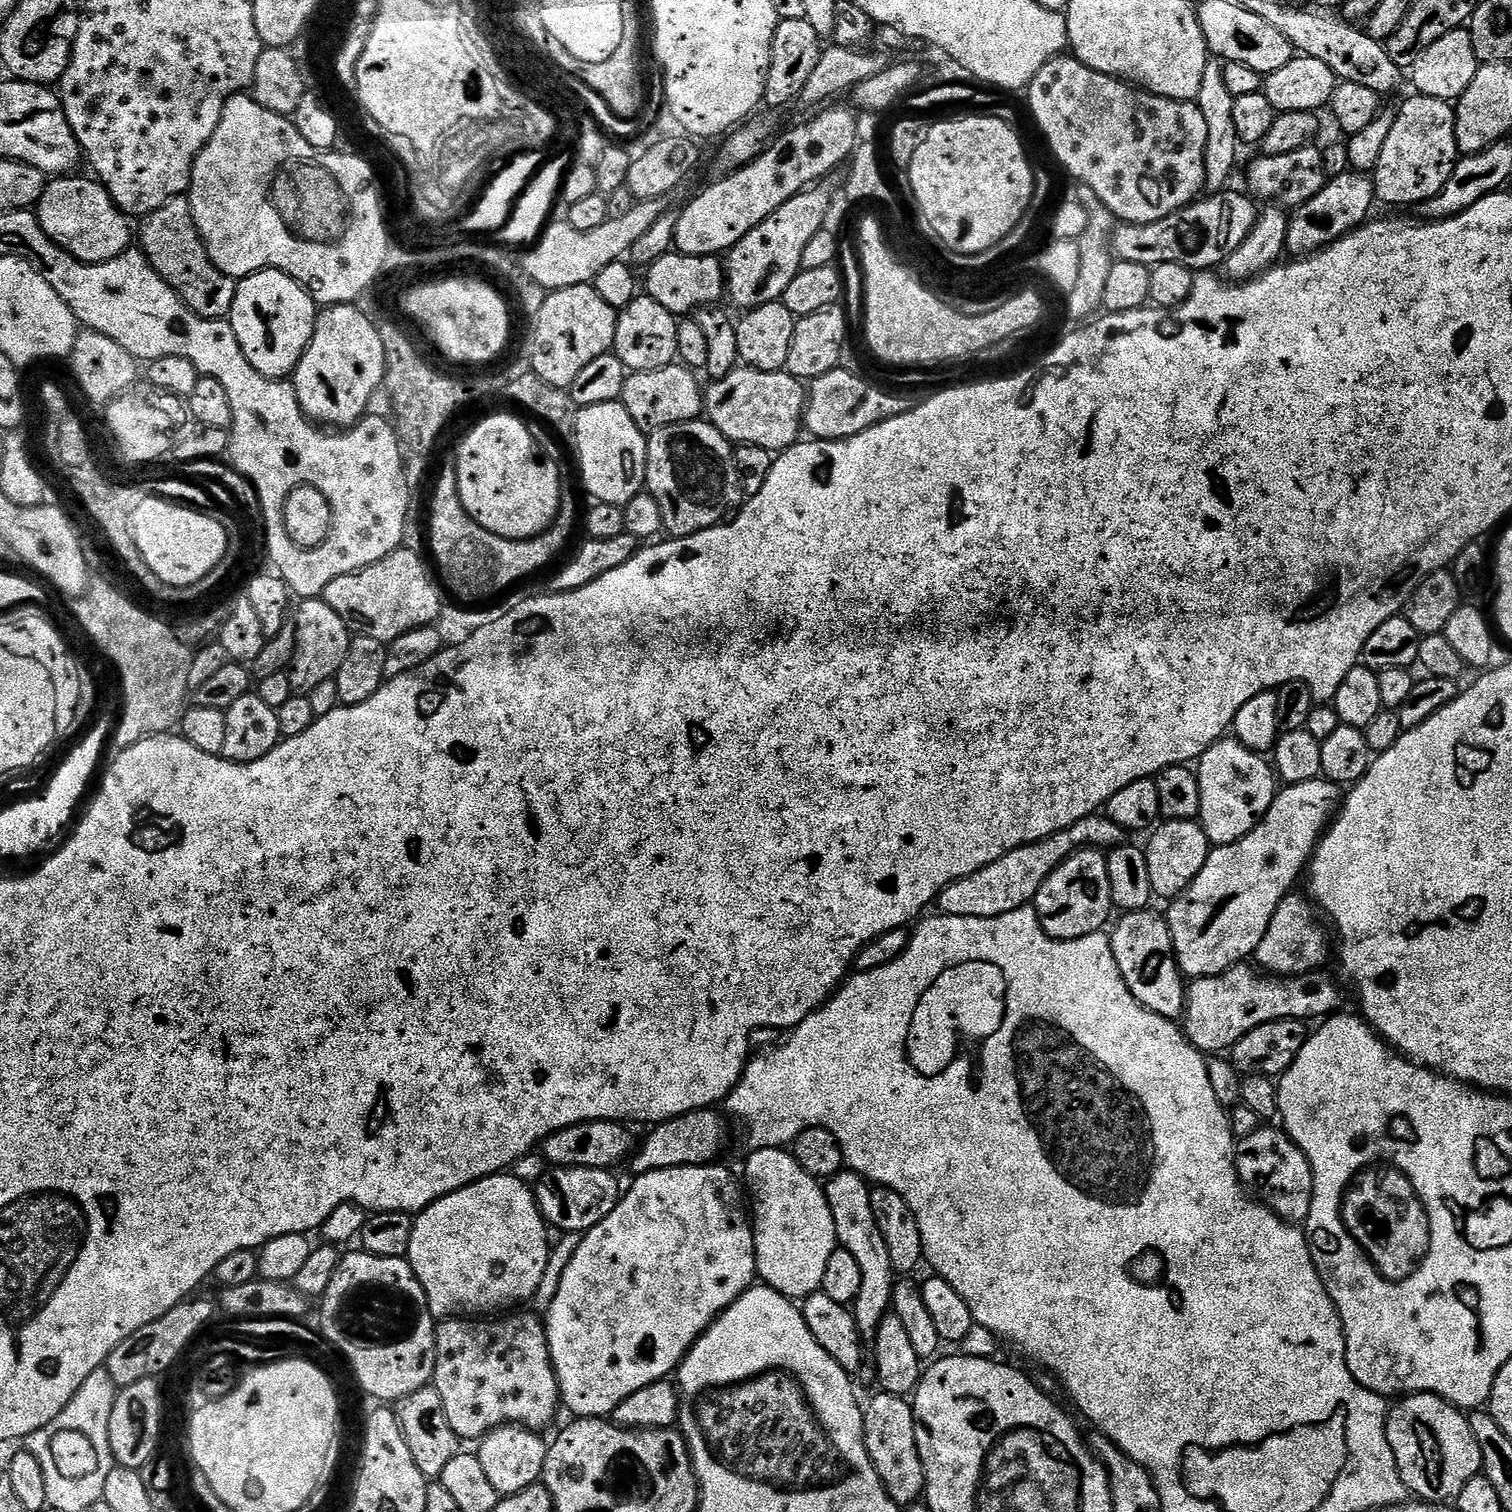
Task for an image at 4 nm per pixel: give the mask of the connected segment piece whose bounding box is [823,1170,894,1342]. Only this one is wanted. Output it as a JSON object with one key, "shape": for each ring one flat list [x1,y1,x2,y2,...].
{"shape":[[841,1170,827,1177,823,1190,826,1202,834,1214,837,1241,846,1250,850,1250,850,1254,854,1254,858,1267,862,1269,862,1290,858,1290,858,1298,854,1301,854,1315,861,1337,865,1341,872,1342,875,1341,876,1331,882,1318,889,1313,892,1307,894,1283,890,1250,874,1218,872,1188,869,1181,865,1180,859,1172]]}

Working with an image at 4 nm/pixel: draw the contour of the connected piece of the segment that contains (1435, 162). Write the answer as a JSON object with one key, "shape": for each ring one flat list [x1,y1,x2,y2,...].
{"shape":[[1412,94,1412,97,1401,106,1400,112,1395,113,1396,121,1390,130,1389,137,1386,138,1386,146,1382,146,1382,158,1378,158,1378,166,1374,173,1374,183,1376,185,1376,199,1382,205,1384,204,1424,204,1427,200,1435,201,1441,190,1448,185,1450,174,1456,169,1460,148,1456,145,1456,109,1447,100,1438,100,1429,96]]}

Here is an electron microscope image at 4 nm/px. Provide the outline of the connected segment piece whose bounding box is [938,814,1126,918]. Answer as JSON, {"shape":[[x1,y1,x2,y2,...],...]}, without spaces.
{"shape":[[1093,814,1078,821,1074,826,1070,826,1064,832,1055,832,1052,836,1047,836,1045,840,1040,840,1036,844,1027,844,1021,848,1016,848,1013,852,1008,852,1000,860,995,860,990,866,986,866,981,872,976,872,972,876,967,876,961,880,955,880,953,884,947,884,938,897,939,911,946,916,954,918,994,918,1007,912,1013,912,1019,908,1031,905,1036,899,1038,890,1042,882,1063,860,1069,860,1074,852,1082,852,1085,849,1111,850,1119,848,1125,843,1126,832,1112,820,1100,814]]}

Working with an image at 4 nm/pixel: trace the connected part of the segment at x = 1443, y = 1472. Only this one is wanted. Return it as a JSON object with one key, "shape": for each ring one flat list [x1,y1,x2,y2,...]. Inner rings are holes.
{"shape":[[1417,1392,1397,1399,1388,1414,1386,1434,1402,1482,1421,1501,1455,1501,1458,1490,1470,1478,1481,1475,1482,1450,1478,1450,1468,1416,1432,1392]]}

